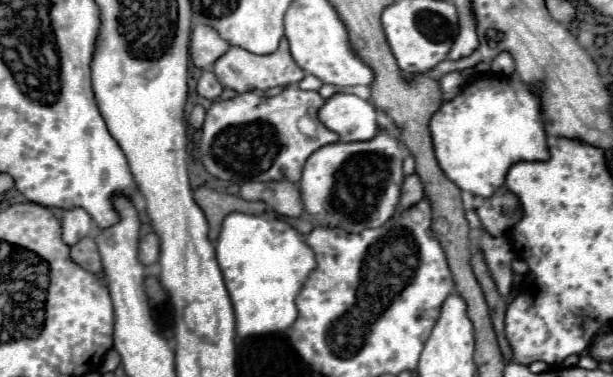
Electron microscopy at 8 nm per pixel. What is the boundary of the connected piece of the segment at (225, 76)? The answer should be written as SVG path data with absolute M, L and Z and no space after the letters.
M283 39L279 49L275 53L271 53L271 55L253 55L253 53L249 53L245 49L231 47L211 69L215 71L215 75L219 77L223 87L235 89L237 93L267 91L271 87L283 87L283 85L289 85L289 83L299 83L305 77L305 71L293 61L293 57L289 53L287 39Z

